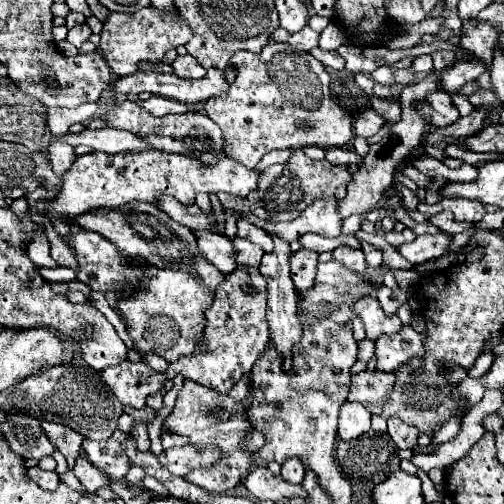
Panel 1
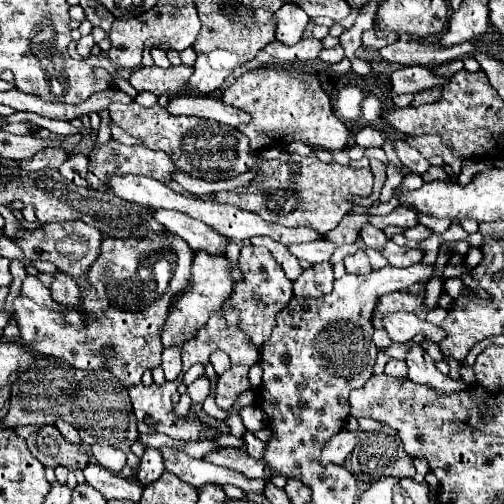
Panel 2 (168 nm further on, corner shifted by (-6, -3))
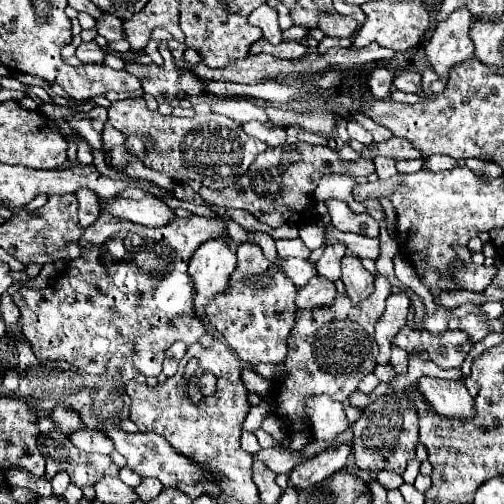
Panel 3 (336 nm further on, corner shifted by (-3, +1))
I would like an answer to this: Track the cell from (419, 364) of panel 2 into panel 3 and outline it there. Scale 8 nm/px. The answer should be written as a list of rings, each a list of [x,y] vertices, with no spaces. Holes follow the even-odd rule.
[[[421,376],[417,388],[431,402],[437,414],[459,420],[469,420],[473,416],[473,398],[469,396],[461,380],[441,380]]]

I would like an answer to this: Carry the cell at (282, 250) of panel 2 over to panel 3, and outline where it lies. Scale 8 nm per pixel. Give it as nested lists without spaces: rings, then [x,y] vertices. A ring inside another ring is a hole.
[[[279,258],[277,266],[281,268],[281,272],[285,272],[293,280],[293,284],[297,288],[307,284],[309,278],[315,276],[315,266],[311,268],[311,264],[307,260],[301,260],[301,258]]]

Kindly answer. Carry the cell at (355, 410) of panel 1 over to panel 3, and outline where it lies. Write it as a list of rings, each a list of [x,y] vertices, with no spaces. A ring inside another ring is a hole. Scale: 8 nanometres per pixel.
[[[341,444],[339,448],[333,448],[333,450],[323,450],[323,452],[315,454],[313,458],[305,460],[303,464],[295,466],[289,474],[289,480],[293,482],[293,486],[297,490],[311,488],[317,482],[323,482],[325,478],[329,478],[337,470],[341,470],[345,466],[349,452],[351,452],[349,444]]]

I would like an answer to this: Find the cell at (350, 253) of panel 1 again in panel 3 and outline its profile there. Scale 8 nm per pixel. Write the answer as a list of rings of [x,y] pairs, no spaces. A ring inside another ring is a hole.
[[[347,254],[341,260],[341,272],[343,272],[341,280],[345,284],[345,290],[347,290],[349,298],[355,300],[355,304],[365,300],[373,292],[373,274],[363,268],[363,264],[357,256]]]

